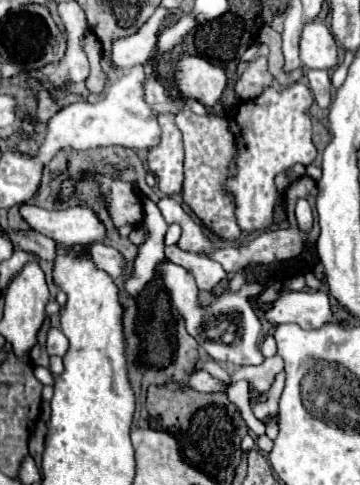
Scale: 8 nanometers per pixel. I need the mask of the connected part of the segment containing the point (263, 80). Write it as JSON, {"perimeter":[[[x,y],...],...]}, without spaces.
{"perimeter":[[[262,56],[262,58],[250,62],[248,68],[242,72],[242,76],[236,84],[236,92],[242,102],[248,102],[248,100],[258,98],[272,84],[274,84],[274,78],[268,72],[268,58]]]}

